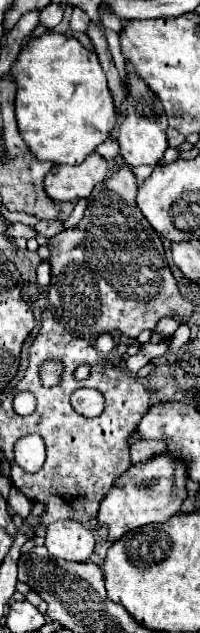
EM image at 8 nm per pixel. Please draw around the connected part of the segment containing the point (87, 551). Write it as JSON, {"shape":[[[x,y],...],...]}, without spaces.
{"shape":[[[54,521],[46,527],[44,547],[50,555],[66,561],[86,561],[94,551],[92,529],[78,521]]]}

